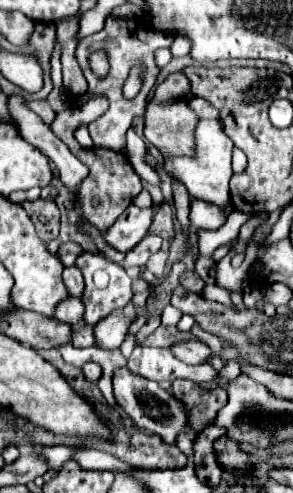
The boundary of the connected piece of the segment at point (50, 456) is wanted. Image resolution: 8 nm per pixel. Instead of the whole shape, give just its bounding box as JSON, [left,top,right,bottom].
[41,445,71,473]

